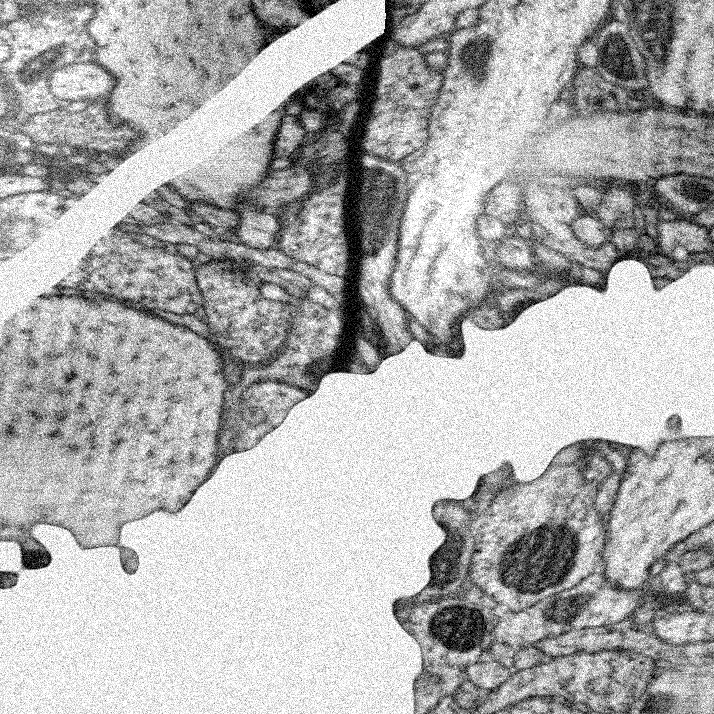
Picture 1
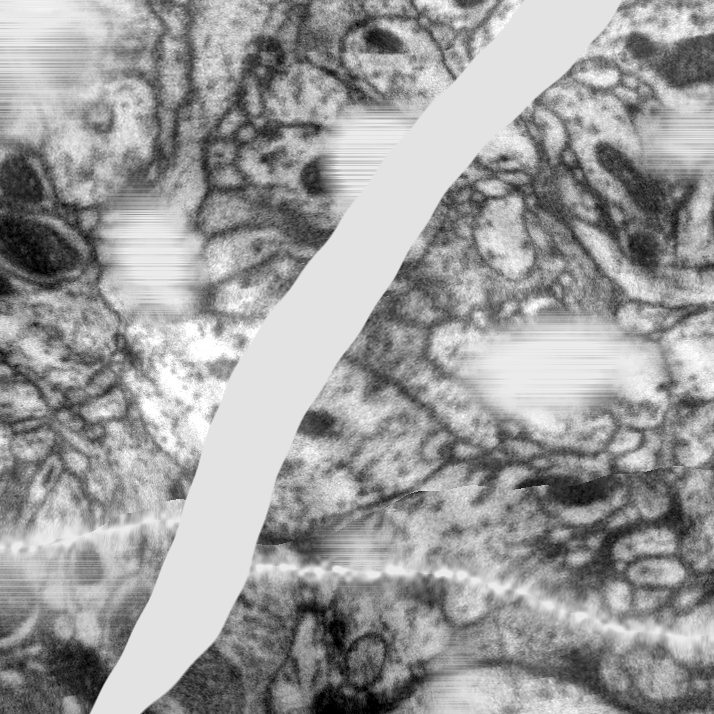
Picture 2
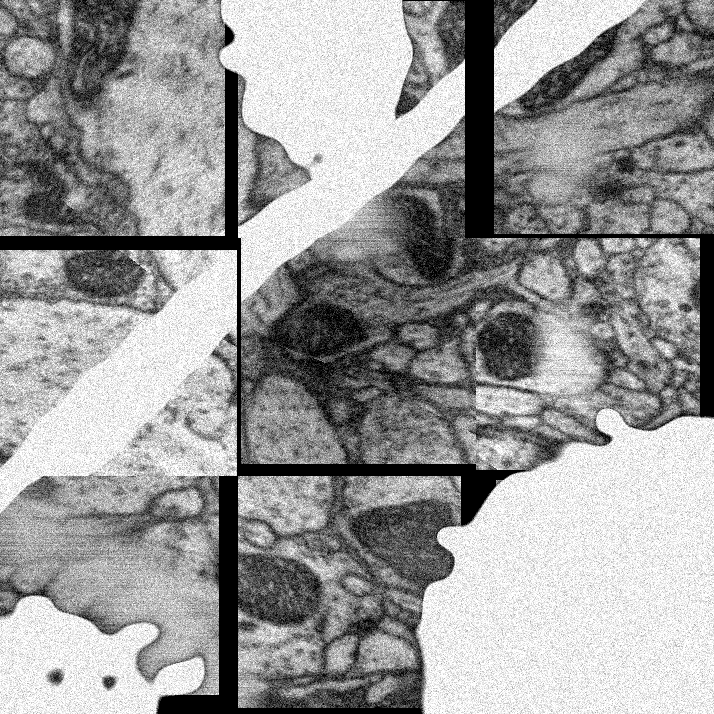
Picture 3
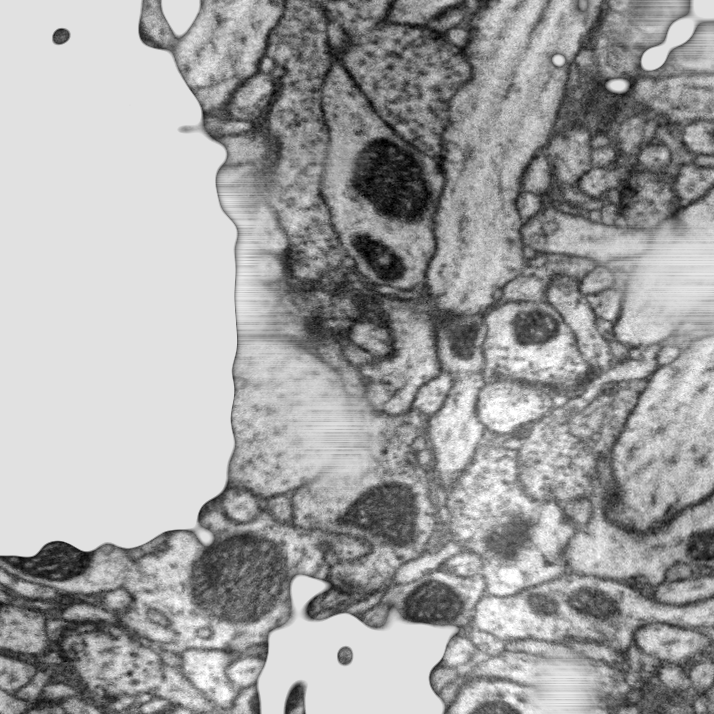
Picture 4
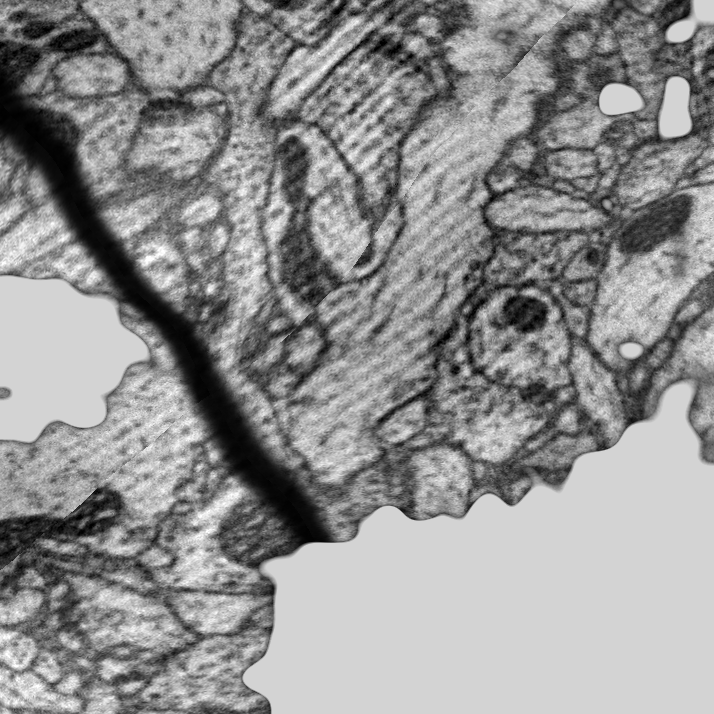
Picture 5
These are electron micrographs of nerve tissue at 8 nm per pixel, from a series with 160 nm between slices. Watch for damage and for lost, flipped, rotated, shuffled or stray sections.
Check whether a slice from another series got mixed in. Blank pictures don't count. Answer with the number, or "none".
2

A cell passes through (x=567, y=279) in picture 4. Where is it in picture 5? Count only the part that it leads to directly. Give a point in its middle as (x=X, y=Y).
(x=595, y=383)

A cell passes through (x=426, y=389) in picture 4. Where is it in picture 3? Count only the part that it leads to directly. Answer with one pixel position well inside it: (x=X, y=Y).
(x=438, y=366)

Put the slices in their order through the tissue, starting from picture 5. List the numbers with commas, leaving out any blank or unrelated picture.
5, 4, 1, 3

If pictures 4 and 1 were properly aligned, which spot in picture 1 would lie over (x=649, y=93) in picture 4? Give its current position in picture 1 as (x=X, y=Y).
(x=621, y=143)

